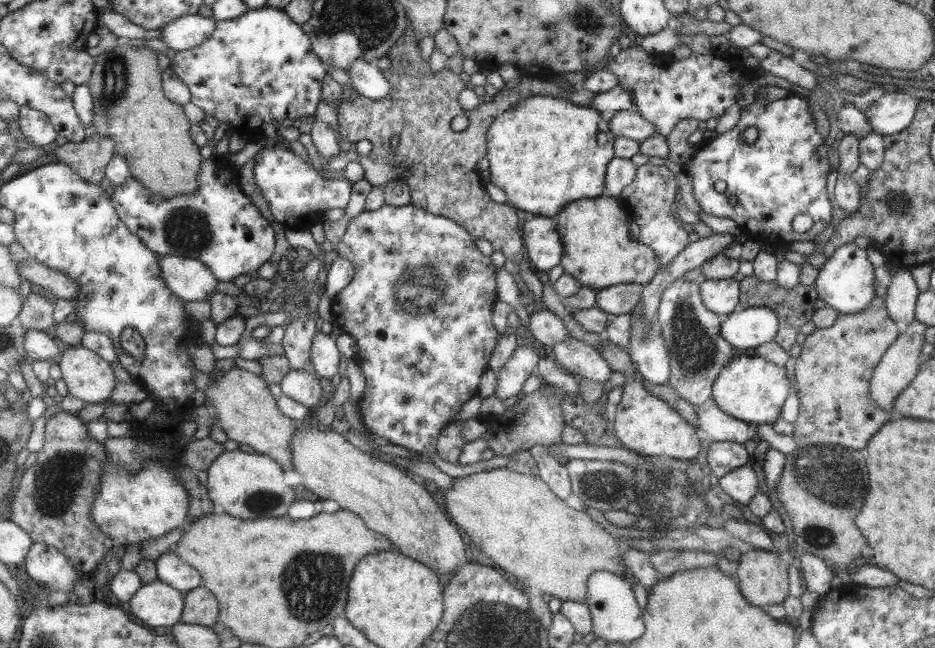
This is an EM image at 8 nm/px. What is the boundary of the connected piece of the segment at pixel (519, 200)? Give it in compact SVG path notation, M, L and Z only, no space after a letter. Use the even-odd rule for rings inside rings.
M532 96L498 114L485 131L487 150L484 157L488 162L490 182L505 192L507 205L540 217L555 218L567 202L602 196L605 168L614 157L616 137L609 130L605 115L590 106L581 107L562 97Z

